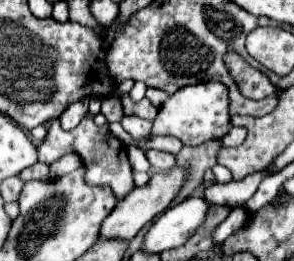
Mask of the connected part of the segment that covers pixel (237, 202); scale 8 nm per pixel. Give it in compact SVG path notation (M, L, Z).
M259 171L259 173L251 173L241 181L231 181L229 185L219 185L213 183L205 189L205 199L209 199L215 205L233 205L233 207L241 207L245 205L245 201L255 193L255 189L259 187L259 183L263 179L271 177L271 173Z

